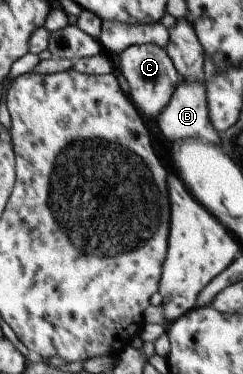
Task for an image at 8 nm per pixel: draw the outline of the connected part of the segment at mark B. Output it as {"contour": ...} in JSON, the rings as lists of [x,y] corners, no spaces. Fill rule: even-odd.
{"contour":[[[181,77],[181,81],[172,93],[170,102],[158,115],[154,129],[165,135],[171,142],[195,138],[210,144],[220,145],[220,134],[213,127],[209,117],[205,82]]]}

